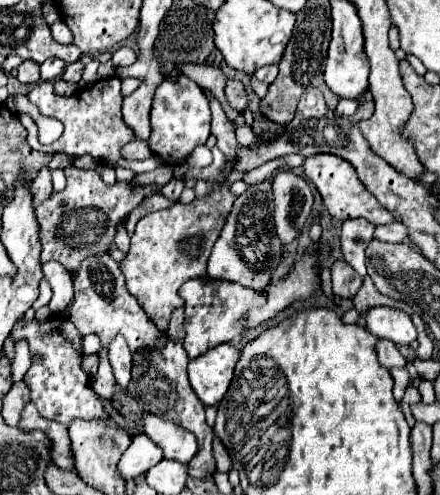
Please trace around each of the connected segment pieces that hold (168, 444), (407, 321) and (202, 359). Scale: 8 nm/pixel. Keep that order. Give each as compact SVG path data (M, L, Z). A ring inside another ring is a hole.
M140 413L140 423L144 425L144 433L164 451L164 459L188 463L196 455L196 437L180 425L154 413Z
M372 307L368 311L366 329L380 339L388 339L396 345L410 345L416 341L416 327L408 313L392 307Z
M220 343L188 363L190 385L204 405L216 405L224 397L238 359L240 351L232 343Z

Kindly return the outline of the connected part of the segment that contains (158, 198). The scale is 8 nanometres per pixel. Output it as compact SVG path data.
M152 195L148 199L144 199L144 203L140 203L140 207L136 211L132 211L132 215L128 215L128 223L126 220L125 229L129 236L131 236L136 228L136 224L146 213L152 213L156 209L166 209L170 207L172 201L168 201L164 195Z

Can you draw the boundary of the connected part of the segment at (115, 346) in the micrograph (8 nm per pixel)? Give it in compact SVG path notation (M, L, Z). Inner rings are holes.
M114 339L108 345L108 351L110 351L110 365L114 371L116 383L126 389L132 379L132 353L128 351L128 345L124 343L124 339Z

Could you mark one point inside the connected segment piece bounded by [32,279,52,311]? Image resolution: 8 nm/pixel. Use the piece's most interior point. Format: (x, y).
(45, 292)

